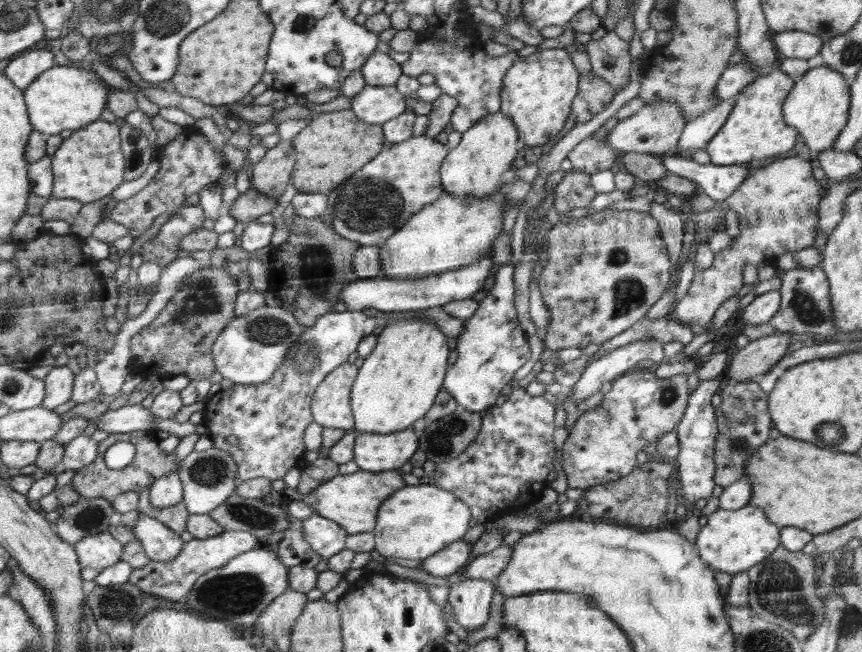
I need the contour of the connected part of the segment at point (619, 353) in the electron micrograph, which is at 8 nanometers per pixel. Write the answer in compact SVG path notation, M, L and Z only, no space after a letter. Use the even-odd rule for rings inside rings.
M638 340L629 343L598 358L586 367L580 379L572 385L568 397L574 403L584 402L600 390L604 382L614 381L621 375L637 369L640 361L647 359L654 361L655 365L660 365L664 358L663 345L660 342Z

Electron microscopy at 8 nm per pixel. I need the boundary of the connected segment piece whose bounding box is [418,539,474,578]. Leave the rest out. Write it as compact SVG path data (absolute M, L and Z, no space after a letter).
M463 539L453 542L446 546L446 549L442 549L440 553L421 559L418 568L432 576L449 577L459 569L464 569L469 563L472 558L472 546L474 543L466 543Z

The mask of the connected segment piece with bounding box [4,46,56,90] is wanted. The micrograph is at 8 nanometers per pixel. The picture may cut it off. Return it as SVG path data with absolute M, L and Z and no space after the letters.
M40 46L13 58L4 73L22 90L30 88L41 77L56 66L56 54L47 46Z

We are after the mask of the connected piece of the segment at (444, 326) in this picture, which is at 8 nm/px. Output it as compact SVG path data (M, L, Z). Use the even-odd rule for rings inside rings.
M441 307L384 312L382 318L368 317L358 311L330 312L318 318L312 327L304 327L302 338L294 342L279 370L270 381L254 385L235 383L231 389L217 389L207 401L203 410L202 424L211 435L214 447L228 451L241 464L238 483L252 478L270 478L280 480L282 476L296 467L298 458L304 454L305 430L313 422L312 403L318 385L332 370L340 364L345 365L348 356L373 333L388 327L400 318L422 318L424 322L436 326L442 334L453 342L462 331L464 320L454 318ZM228 438L239 438L236 445L230 444Z

